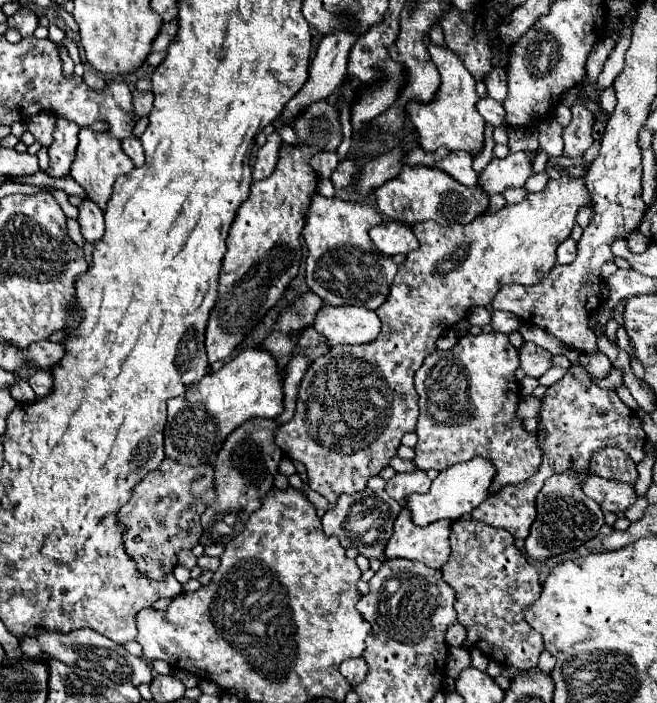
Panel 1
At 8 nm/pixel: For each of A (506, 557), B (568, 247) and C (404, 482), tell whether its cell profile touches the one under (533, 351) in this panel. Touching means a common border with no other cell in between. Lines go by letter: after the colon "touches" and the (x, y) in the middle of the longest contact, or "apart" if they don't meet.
A: apart
B: apart
C: apart

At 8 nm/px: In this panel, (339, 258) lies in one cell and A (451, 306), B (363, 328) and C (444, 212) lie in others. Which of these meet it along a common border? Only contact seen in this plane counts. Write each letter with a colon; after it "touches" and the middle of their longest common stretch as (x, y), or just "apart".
A: touches (389, 289)
B: touches (350, 305)
C: touches (380, 212)

